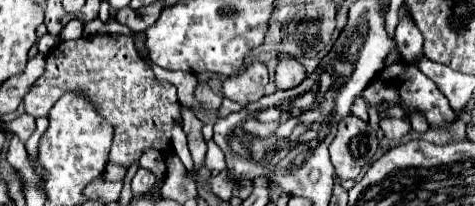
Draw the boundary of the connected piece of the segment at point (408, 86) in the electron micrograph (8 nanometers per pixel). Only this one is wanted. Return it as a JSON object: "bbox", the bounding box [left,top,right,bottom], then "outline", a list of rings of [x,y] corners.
{"bbox":[362,64,456,130],"outline":[[[400,64],[386,66],[378,74],[374,84],[368,86],[368,90],[362,94],[362,98],[368,108],[382,104],[382,102],[386,102],[388,106],[400,106],[400,108],[404,108],[404,118],[410,118],[414,112],[418,112],[426,118],[426,122],[432,130],[448,130],[456,122],[456,114],[448,106],[446,96],[438,90],[438,86],[430,78],[426,78],[424,74],[418,74],[418,68],[412,64],[402,64],[402,72],[400,72]]]}

